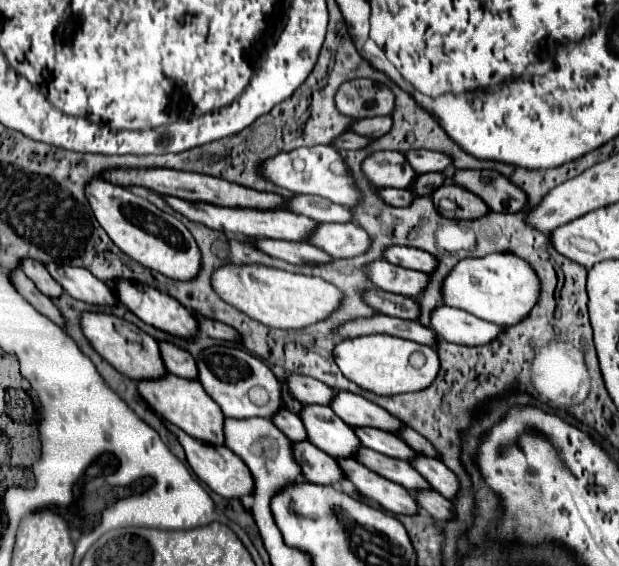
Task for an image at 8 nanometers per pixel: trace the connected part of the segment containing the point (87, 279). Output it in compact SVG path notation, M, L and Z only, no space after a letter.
M46 264L46 268L52 274L52 278L60 282L64 292L68 292L76 300L96 306L112 304L116 300L110 286L106 282L100 282L90 270L78 266L56 266L56 264L52 266Z

